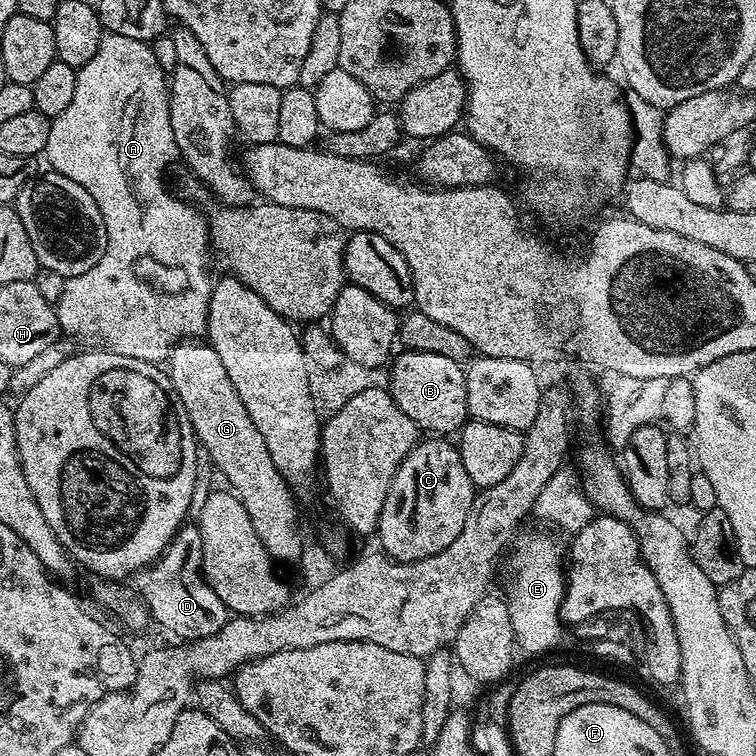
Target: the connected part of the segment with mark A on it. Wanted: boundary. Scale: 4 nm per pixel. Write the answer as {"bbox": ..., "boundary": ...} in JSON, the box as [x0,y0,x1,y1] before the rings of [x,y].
{"bbox":[44,32,214,364],"boundary":[[[109,32],[104,35],[102,42],[98,46],[98,54],[94,54],[94,58],[90,58],[90,62],[86,62],[86,66],[82,66],[76,73],[76,85],[74,86],[74,102],[70,102],[70,106],[66,106],[66,110],[62,110],[62,114],[58,114],[52,120],[52,129],[50,130],[50,138],[46,142],[44,152],[50,163],[51,171],[62,174],[66,178],[70,178],[74,182],[78,182],[78,186],[82,186],[90,194],[90,198],[94,198],[94,202],[98,202],[98,210],[102,214],[102,222],[106,226],[106,250],[102,254],[102,258],[98,258],[98,266],[94,266],[90,270],[86,270],[86,274],[78,274],[77,276],[67,277],[64,281],[64,289],[62,290],[62,298],[54,305],[56,310],[56,317],[60,323],[61,333],[65,337],[71,338],[73,341],[79,342],[84,346],[95,346],[100,350],[107,350],[114,354],[122,354],[126,358],[138,358],[139,360],[145,360],[151,364],[160,364],[161,362],[167,361],[169,353],[177,344],[181,342],[191,341],[193,338],[200,338],[207,333],[208,330],[208,303],[212,297],[212,289],[214,287],[213,277],[208,277],[208,256],[210,260],[210,237],[208,234],[208,222],[203,211],[199,212],[195,203],[189,202],[187,199],[175,196],[174,193],[168,192],[168,188],[164,185],[164,171],[168,168],[168,163],[172,159],[176,160],[178,153],[175,144],[174,130],[171,129],[170,122],[170,100],[169,100],[169,77],[166,75],[165,70],[158,64],[157,59],[154,56],[154,50],[152,49],[151,43],[143,40],[135,40],[134,38],[126,38],[122,34],[114,34]]]}

